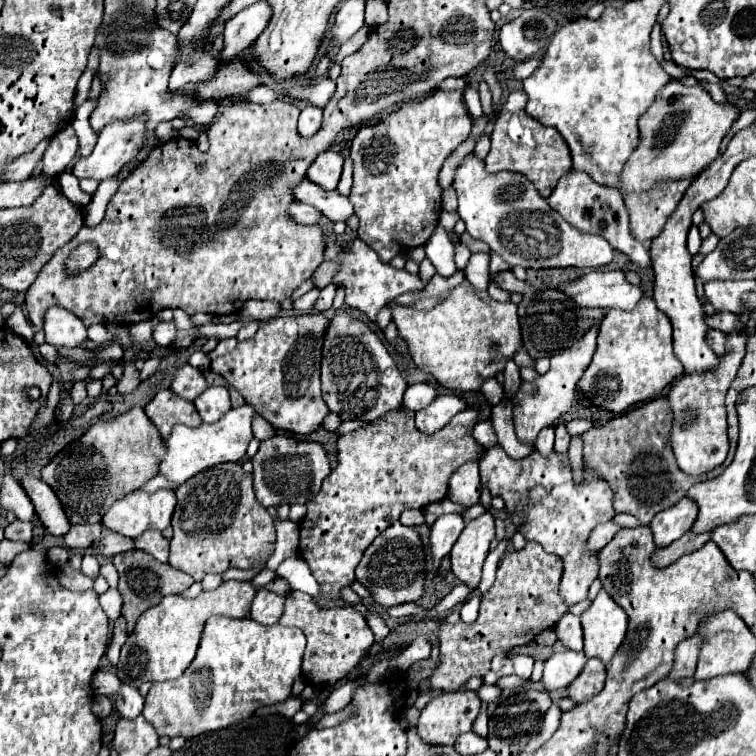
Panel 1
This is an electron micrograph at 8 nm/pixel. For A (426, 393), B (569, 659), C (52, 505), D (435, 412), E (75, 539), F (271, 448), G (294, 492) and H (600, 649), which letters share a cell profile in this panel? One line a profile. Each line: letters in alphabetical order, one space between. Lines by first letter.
A
B
C
D
E
F G
H

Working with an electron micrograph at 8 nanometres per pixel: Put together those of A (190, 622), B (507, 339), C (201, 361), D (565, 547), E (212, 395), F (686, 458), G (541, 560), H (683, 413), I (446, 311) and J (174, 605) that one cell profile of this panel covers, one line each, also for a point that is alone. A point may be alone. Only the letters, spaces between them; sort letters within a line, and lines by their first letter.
A J
B I
C
D
E
F H
G

